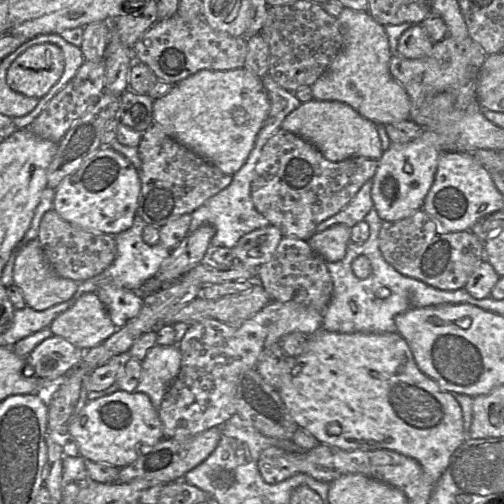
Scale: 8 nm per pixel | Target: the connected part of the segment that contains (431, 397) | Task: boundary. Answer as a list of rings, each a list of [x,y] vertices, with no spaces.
[[[319,330],[307,337],[300,355],[288,357],[284,354],[278,393],[298,427],[319,443],[344,451],[394,451],[416,460],[433,486],[447,469],[455,450],[466,440],[462,410],[454,395],[440,390],[435,381],[418,369],[407,342],[398,332],[334,333]]]

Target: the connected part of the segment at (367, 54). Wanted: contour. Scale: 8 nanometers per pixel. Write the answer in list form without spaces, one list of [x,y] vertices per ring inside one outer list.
[[[343,8],[337,19],[343,45],[326,71],[311,86],[313,99],[346,103],[377,125],[410,119],[410,98],[389,70],[392,55],[384,27],[368,11],[351,8]]]

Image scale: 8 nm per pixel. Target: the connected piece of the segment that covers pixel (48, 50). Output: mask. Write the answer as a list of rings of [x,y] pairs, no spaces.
[[[53,43],[28,47],[10,64],[8,86],[25,96],[40,99],[59,80],[64,71],[62,50]]]

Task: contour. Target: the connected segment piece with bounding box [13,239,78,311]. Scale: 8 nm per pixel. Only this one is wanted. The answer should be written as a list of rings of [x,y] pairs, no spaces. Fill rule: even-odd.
[[[38,239],[27,242],[17,254],[13,267],[13,283],[20,289],[26,306],[35,311],[42,311],[68,301],[78,288],[77,282],[63,278],[53,270]]]

